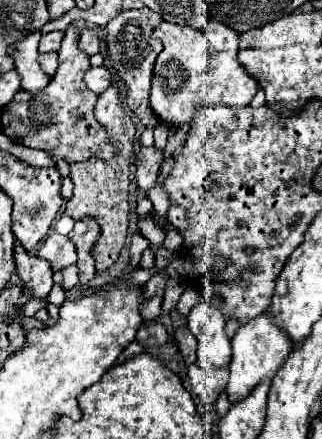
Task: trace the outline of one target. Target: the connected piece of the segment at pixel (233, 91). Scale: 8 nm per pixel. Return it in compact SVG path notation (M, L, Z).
M212 20L204 30L198 30L194 26L184 24L172 24L172 22L160 22L160 26L154 32L156 38L162 40L164 50L158 54L154 64L154 76L152 76L152 92L150 92L150 106L158 118L162 118L168 124L182 124L190 122L192 114L200 104L228 104L228 106L246 106L254 98L258 84L256 78L250 76L244 66L238 62L238 34L228 28L222 22Z

